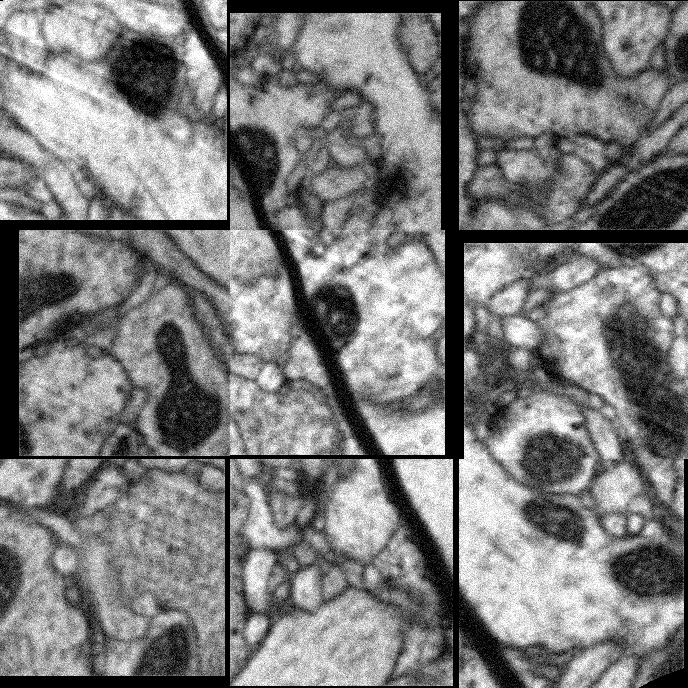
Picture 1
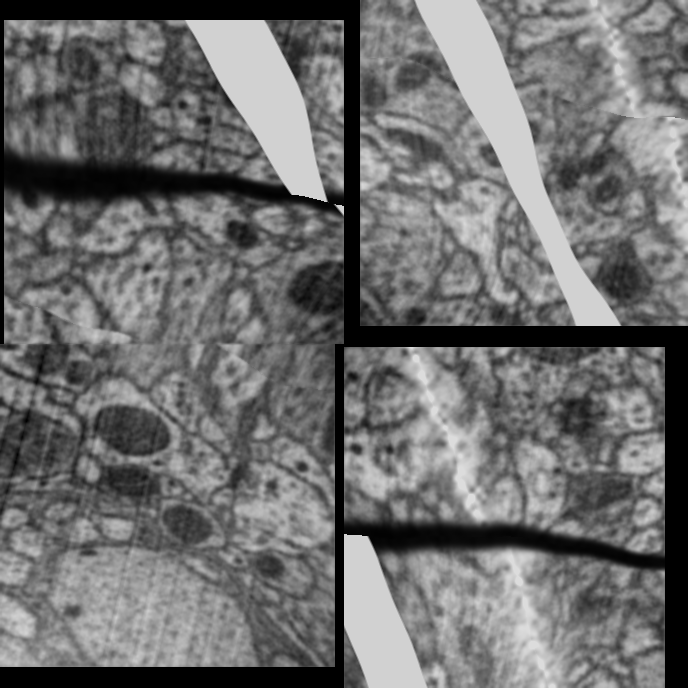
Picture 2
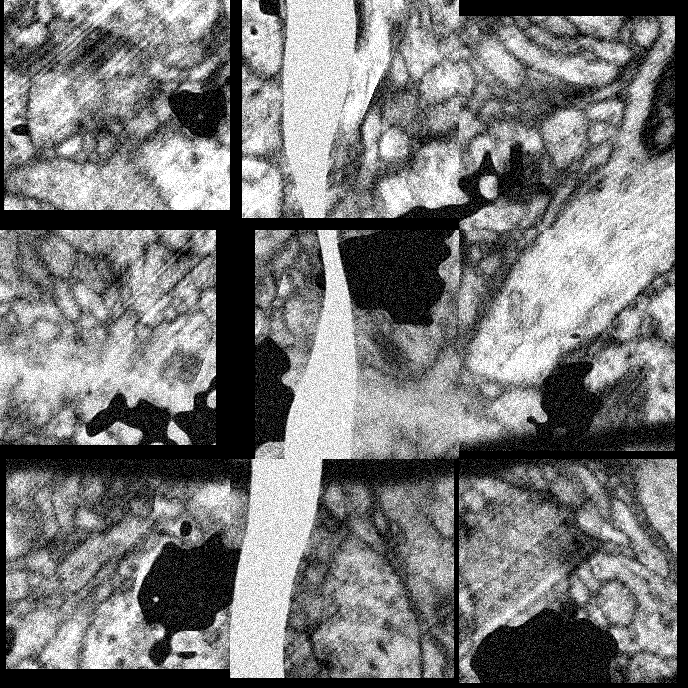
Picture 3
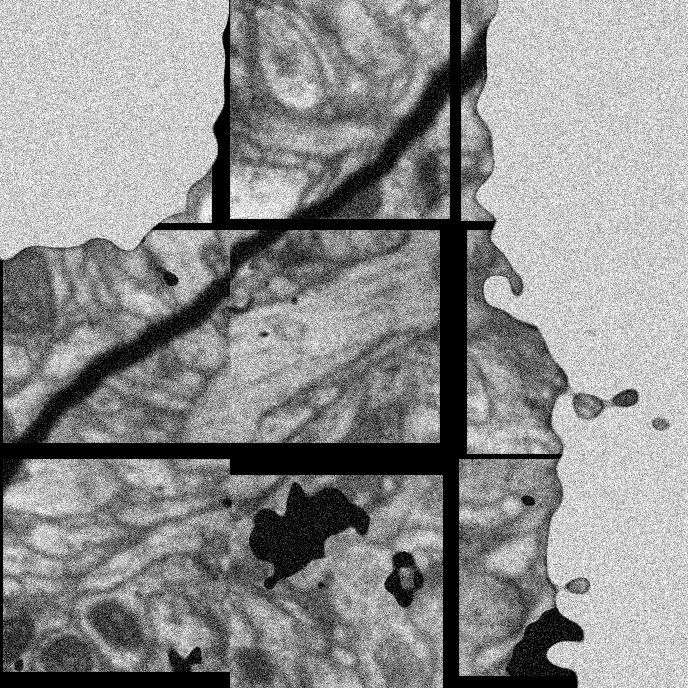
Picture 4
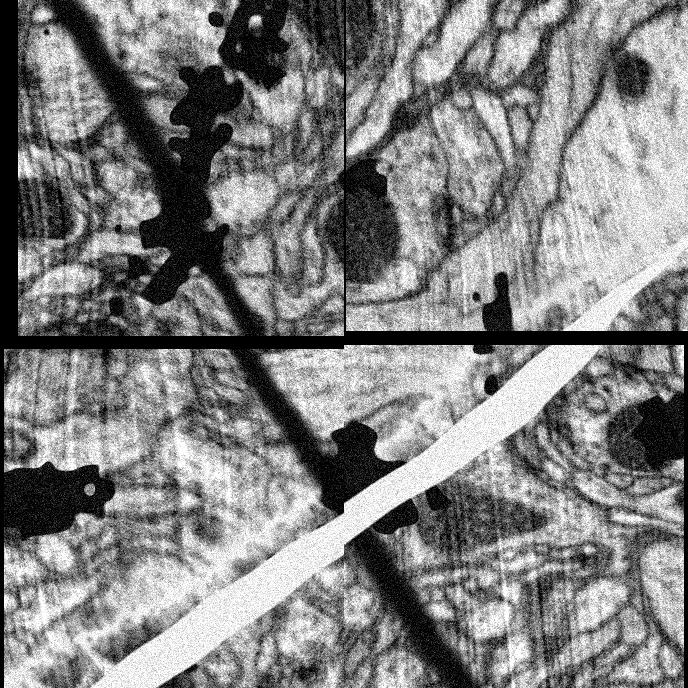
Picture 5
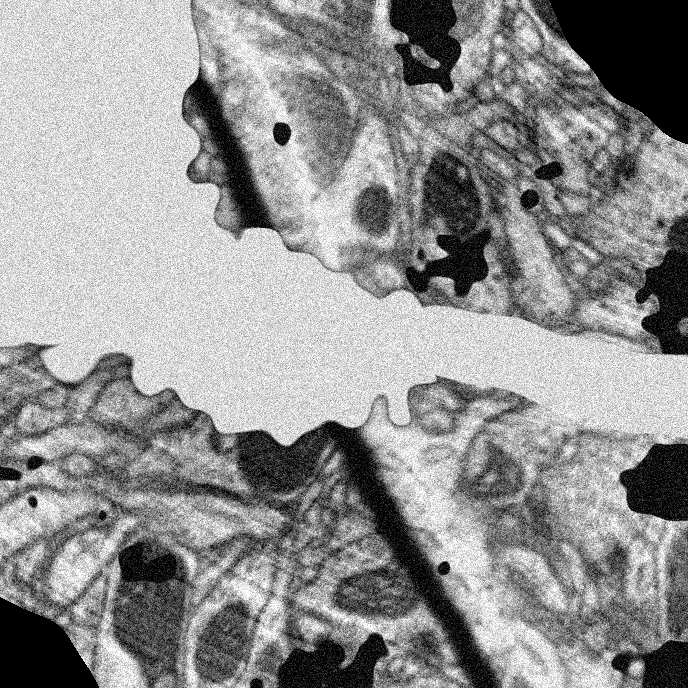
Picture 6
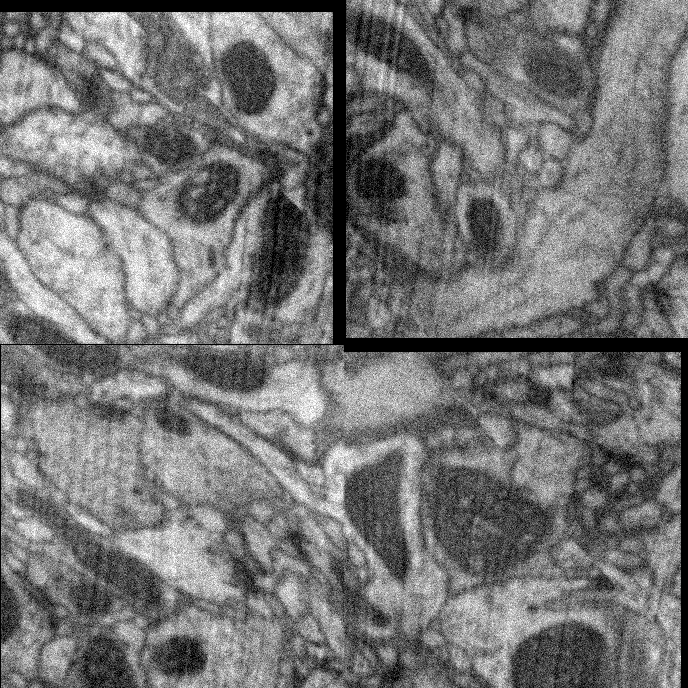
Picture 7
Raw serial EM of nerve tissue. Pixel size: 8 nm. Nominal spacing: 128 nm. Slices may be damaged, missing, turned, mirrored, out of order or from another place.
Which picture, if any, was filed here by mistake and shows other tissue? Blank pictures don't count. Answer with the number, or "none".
2

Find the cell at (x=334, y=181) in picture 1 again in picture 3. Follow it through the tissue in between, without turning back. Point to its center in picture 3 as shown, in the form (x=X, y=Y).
(x=120, y=346)

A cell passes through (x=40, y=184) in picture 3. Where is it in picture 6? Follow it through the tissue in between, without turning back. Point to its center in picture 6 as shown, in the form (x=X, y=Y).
(x=388, y=583)

